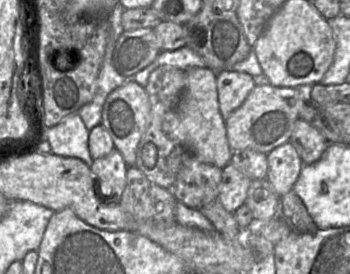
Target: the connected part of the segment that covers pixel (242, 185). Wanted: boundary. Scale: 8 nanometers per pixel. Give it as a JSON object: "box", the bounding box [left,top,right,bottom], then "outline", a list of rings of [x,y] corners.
{"box":[217,163,251,213],"outline":[[[229,163],[222,169],[217,200],[228,212],[234,213],[245,203],[251,179]]]}

